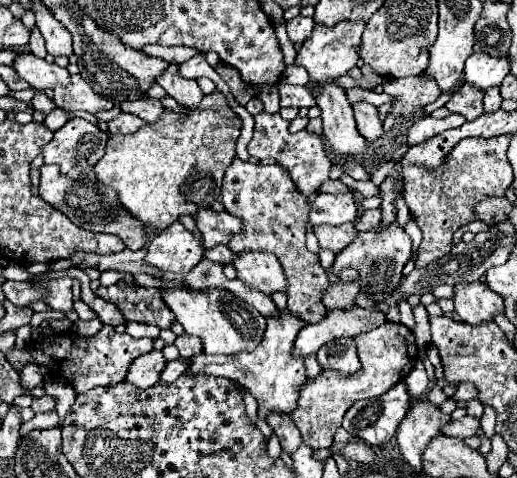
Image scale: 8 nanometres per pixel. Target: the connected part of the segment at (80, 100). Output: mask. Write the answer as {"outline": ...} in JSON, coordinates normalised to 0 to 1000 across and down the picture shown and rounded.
{"outline":[[[143,155],[132,180],[108,180],[104,184],[104,213],[112,226],[130,234],[193,234],[193,230],[213,230],[221,218],[190,197],[178,192],[178,184],[159,167],[155,155]]]}

